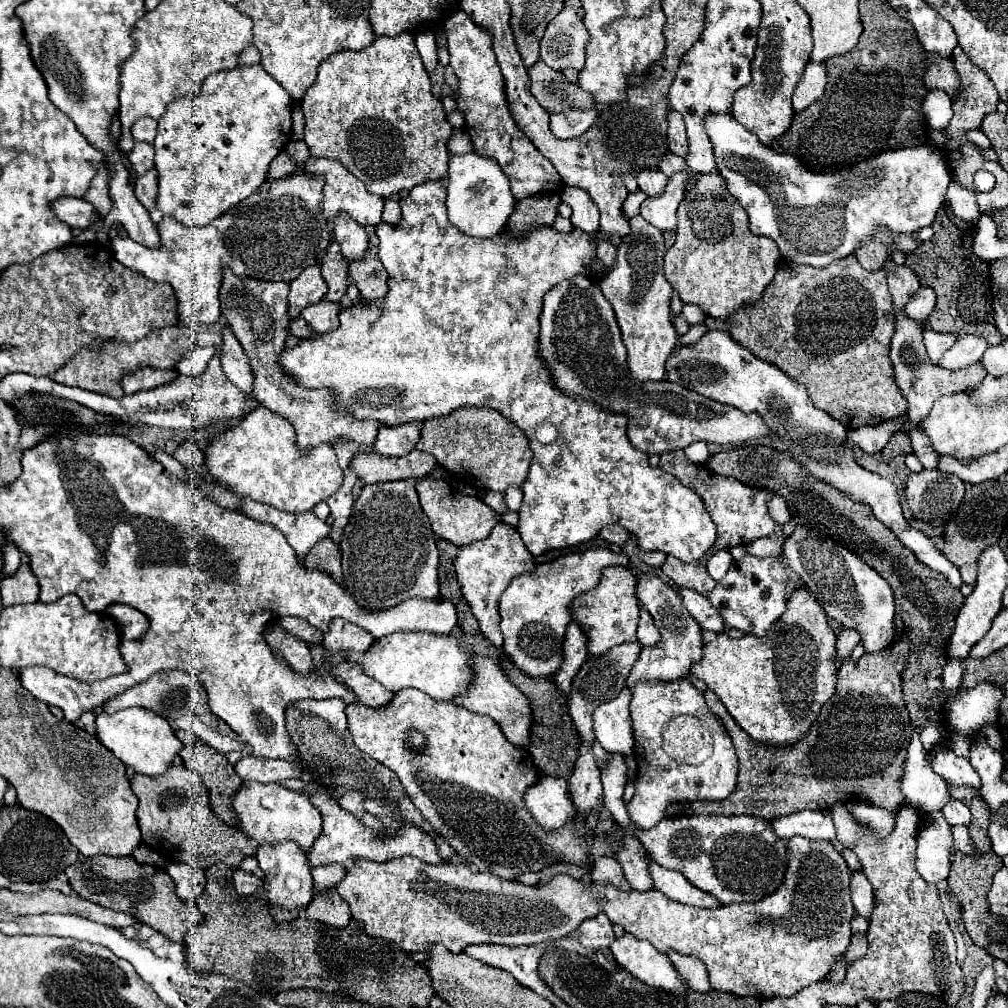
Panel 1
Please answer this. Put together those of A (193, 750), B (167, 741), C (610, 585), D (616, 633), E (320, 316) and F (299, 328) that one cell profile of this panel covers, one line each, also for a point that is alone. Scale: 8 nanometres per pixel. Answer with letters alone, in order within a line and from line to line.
A
B
C D
E
F

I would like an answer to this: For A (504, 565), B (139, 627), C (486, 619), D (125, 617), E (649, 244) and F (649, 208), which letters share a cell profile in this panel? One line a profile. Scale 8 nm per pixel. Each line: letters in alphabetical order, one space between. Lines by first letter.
A C
B D
E
F

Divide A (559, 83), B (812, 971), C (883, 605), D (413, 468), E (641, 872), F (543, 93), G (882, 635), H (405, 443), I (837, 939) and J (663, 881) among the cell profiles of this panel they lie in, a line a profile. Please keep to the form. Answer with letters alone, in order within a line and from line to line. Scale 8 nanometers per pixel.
A F
B I
C G
D
E
H
J

